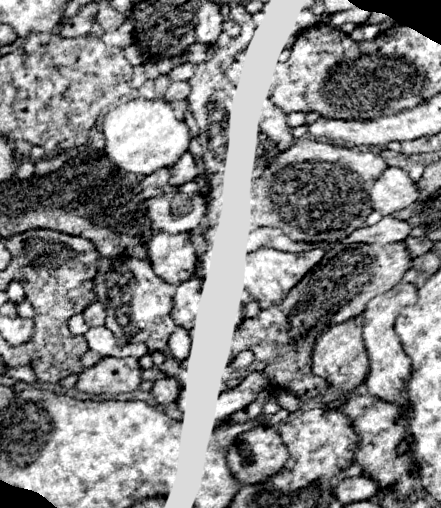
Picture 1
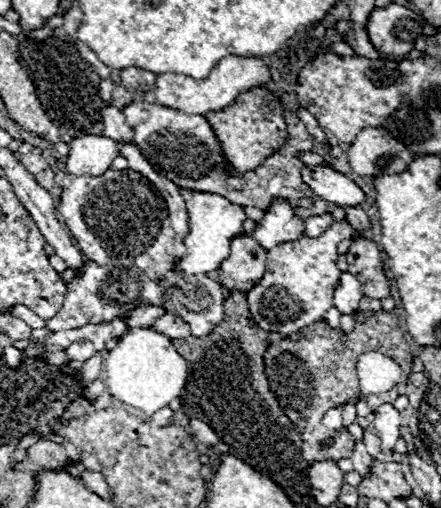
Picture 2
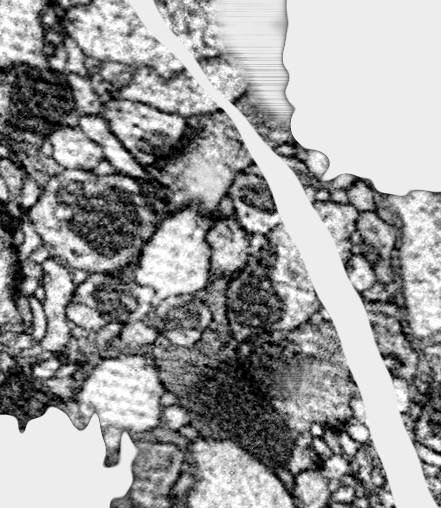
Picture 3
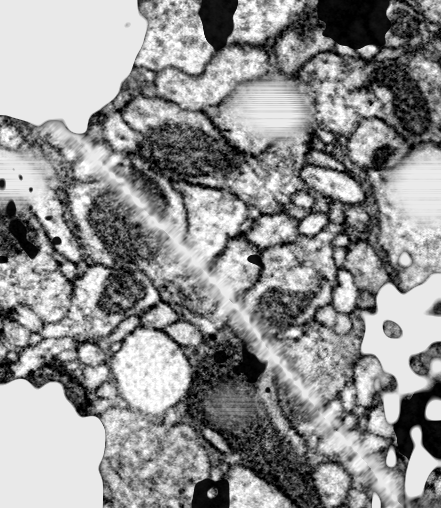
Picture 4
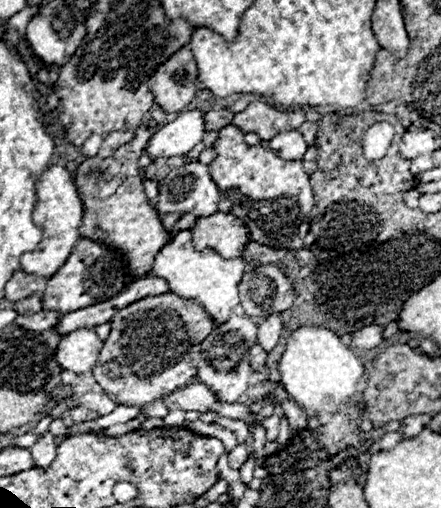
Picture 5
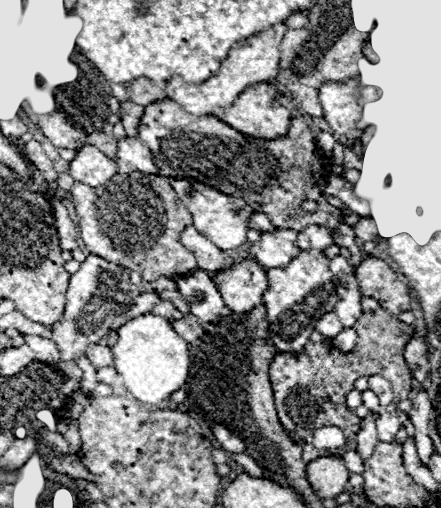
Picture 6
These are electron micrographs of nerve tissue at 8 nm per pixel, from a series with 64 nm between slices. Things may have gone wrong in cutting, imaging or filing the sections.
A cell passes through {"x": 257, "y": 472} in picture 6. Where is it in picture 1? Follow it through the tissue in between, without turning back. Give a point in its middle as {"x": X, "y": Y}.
{"x": 25, "y": 171}

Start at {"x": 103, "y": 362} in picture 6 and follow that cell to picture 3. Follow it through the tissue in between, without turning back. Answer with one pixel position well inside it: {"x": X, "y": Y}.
{"x": 41, "y": 371}

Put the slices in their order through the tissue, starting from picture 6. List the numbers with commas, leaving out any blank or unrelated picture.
6, 1, 4, 2, 5, 3

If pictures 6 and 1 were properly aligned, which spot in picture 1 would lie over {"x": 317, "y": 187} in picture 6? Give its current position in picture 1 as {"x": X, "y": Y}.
{"x": 254, "y": 376}

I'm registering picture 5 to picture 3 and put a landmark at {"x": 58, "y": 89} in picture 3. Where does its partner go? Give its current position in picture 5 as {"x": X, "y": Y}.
{"x": 11, "y": 344}

